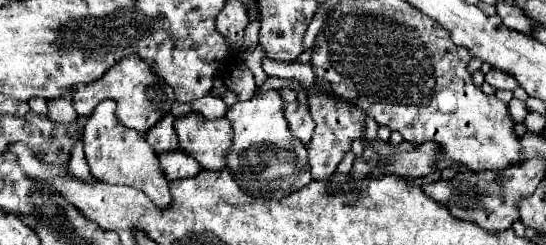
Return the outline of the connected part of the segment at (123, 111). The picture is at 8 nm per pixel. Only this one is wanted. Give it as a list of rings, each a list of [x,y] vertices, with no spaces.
[[[138,56],[122,58],[94,84],[78,86],[72,94],[72,98],[74,98],[74,108],[82,118],[88,116],[92,112],[92,108],[96,108],[102,100],[114,98],[118,102],[118,108],[116,108],[118,120],[124,126],[134,128],[138,132],[146,132],[148,128],[152,128],[166,112],[170,112],[170,106],[174,104],[172,88],[166,86],[164,80],[160,80],[160,76],[156,76],[152,72],[152,68],[148,68],[148,64],[144,64],[144,60],[140,60]]]

